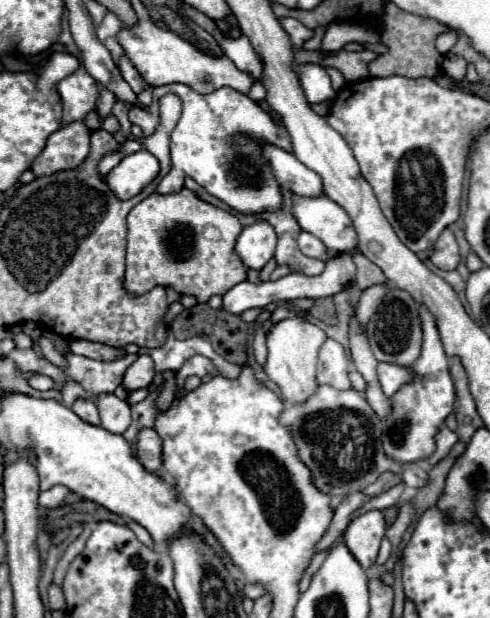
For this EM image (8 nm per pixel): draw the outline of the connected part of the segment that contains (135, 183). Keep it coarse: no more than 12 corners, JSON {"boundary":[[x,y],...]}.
{"boundary":[[147,150],[125,156],[105,182],[119,200],[159,174]]}

